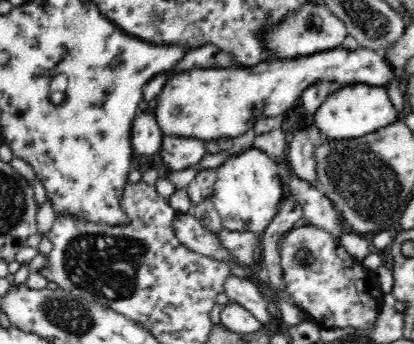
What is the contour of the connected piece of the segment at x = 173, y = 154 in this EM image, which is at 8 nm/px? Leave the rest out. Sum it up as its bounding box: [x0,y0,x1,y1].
[159,134,207,171]

